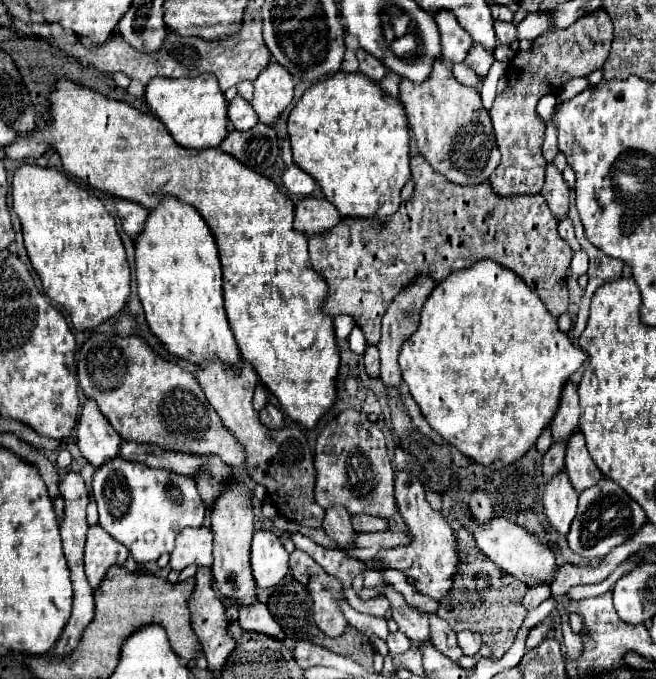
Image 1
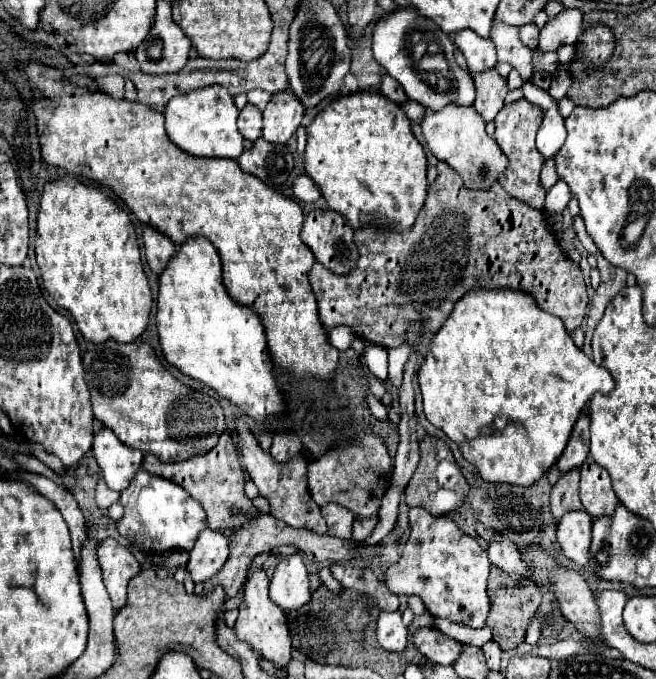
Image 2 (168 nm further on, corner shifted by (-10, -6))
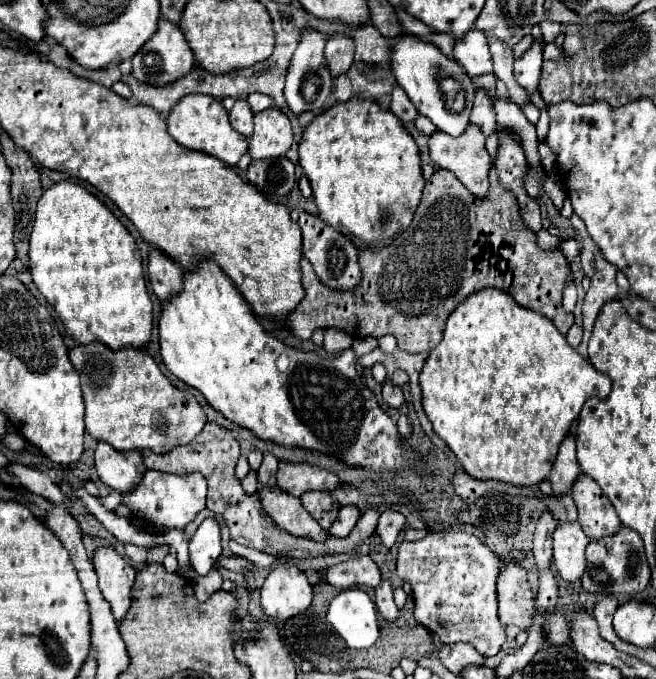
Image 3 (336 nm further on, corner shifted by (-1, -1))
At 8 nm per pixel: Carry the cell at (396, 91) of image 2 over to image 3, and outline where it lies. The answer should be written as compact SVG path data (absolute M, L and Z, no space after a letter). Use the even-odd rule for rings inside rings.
M395 86L393 92L391 92L391 104L389 104L389 110L401 120L401 122L413 122L417 118L417 110L413 108L411 100L405 96L405 92Z

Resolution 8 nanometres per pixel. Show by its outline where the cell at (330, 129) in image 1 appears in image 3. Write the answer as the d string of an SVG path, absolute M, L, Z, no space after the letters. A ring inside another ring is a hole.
M357 96L339 102L313 118L303 130L303 140L299 142L299 164L311 182L319 216L337 232L367 242L371 250L391 244L411 224L425 186L419 148L413 136L403 128L401 120L391 110L381 108L375 100L363 100Z

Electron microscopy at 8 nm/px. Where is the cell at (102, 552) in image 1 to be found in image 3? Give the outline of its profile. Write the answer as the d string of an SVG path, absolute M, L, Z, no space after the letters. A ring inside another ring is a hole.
M99 546L93 554L93 564L99 576L103 598L111 604L115 620L121 622L131 606L131 584L135 580L135 568L111 546Z

